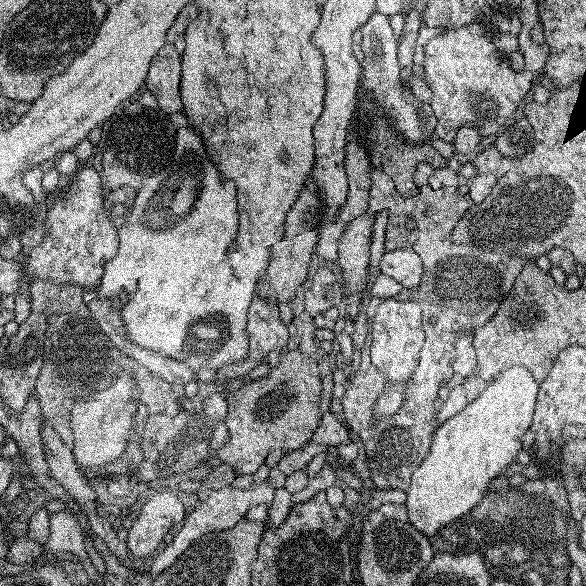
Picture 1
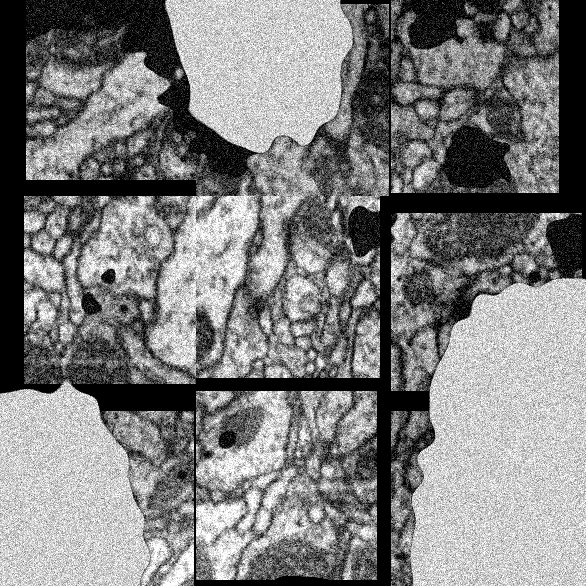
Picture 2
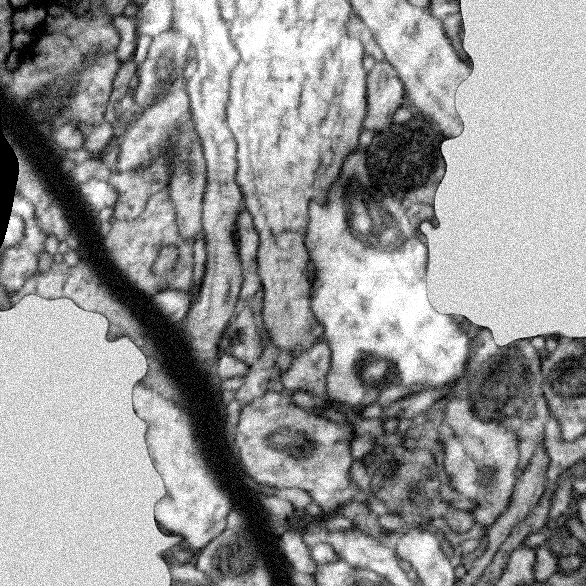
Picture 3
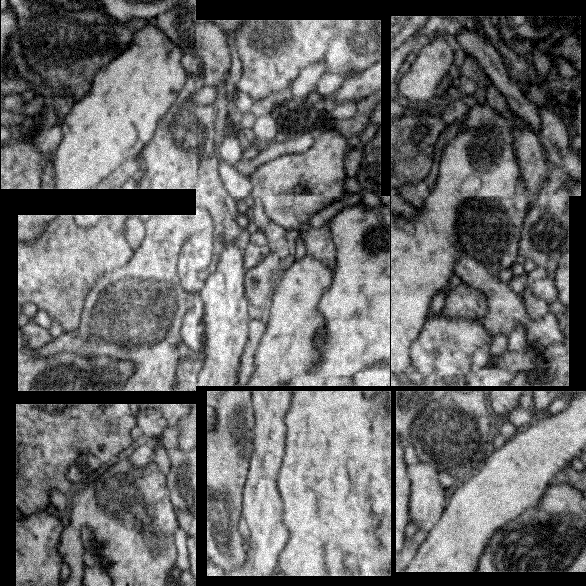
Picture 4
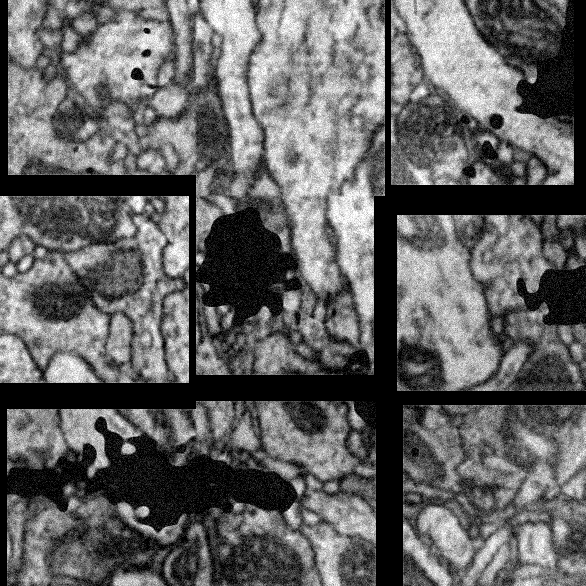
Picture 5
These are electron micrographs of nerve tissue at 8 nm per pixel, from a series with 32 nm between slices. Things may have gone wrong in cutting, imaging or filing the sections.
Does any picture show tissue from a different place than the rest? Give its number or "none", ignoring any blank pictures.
none

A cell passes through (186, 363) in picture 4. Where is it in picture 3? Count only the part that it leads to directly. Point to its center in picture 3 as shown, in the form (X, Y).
(164, 262)

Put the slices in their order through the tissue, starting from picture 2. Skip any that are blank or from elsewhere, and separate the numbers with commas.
2, 5, 1, 3, 4

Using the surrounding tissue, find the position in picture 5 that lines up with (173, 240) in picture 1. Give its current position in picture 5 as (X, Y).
(414, 261)

